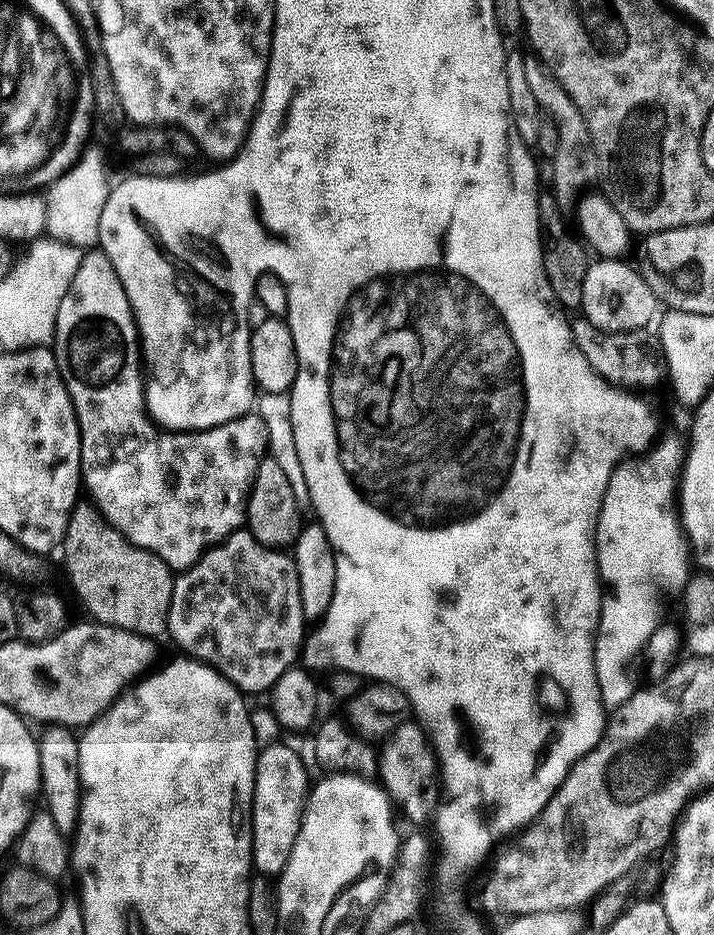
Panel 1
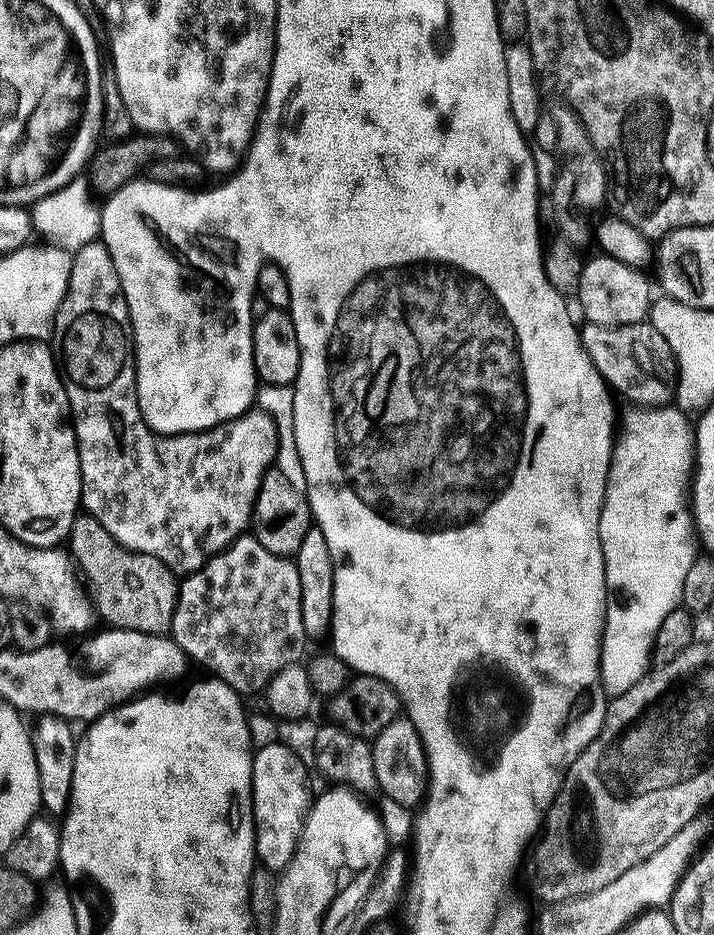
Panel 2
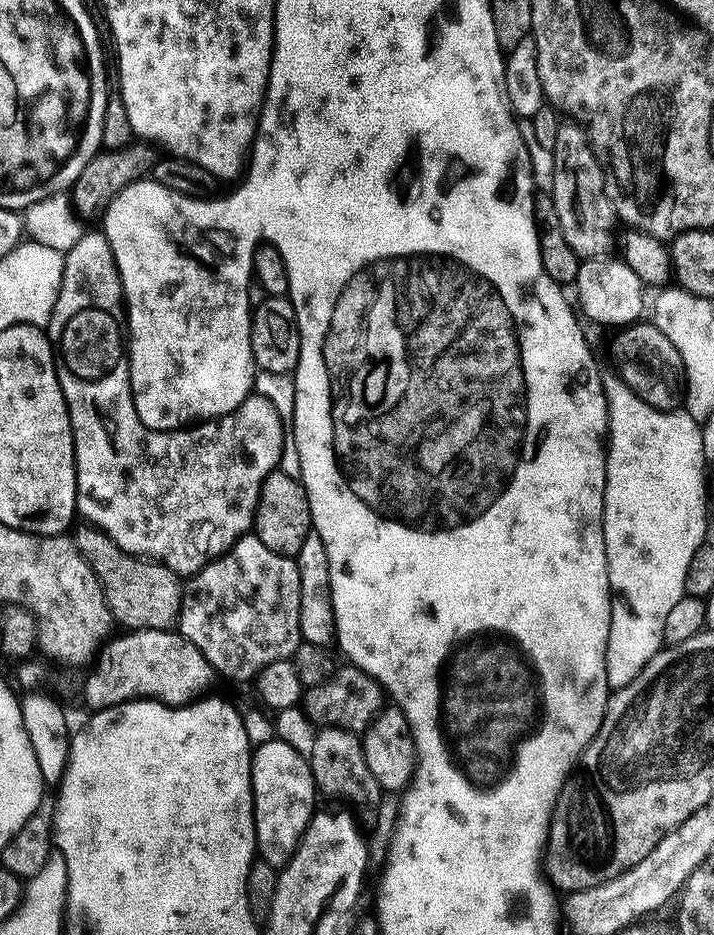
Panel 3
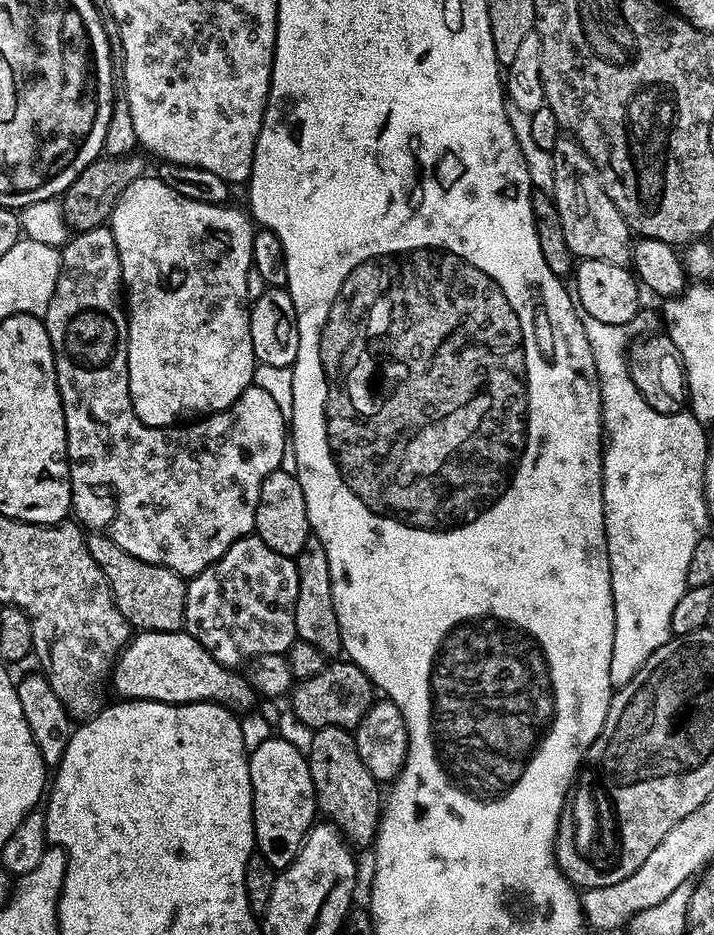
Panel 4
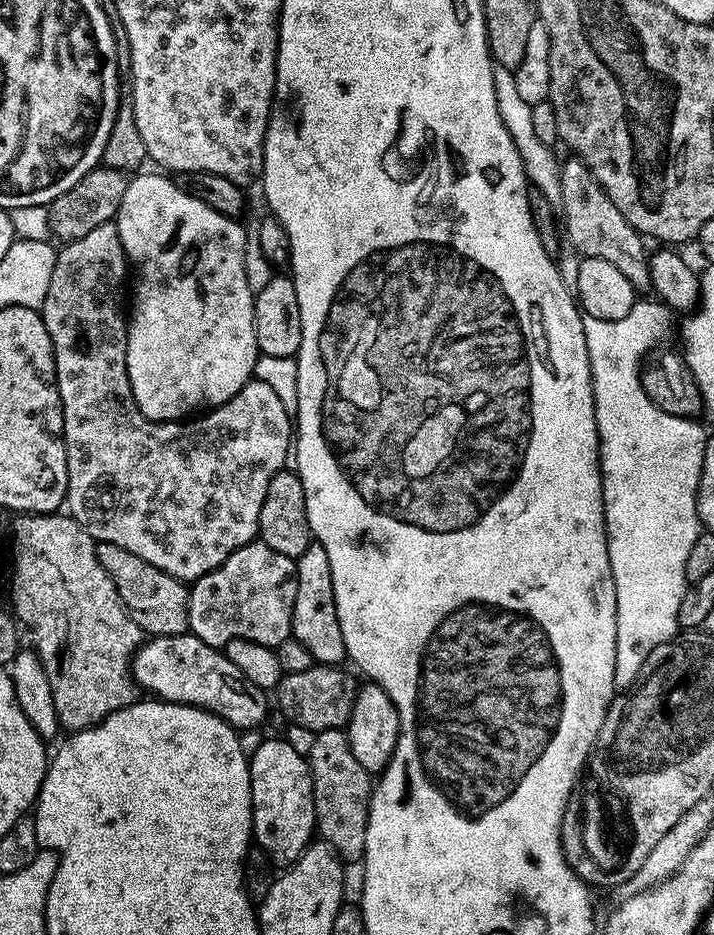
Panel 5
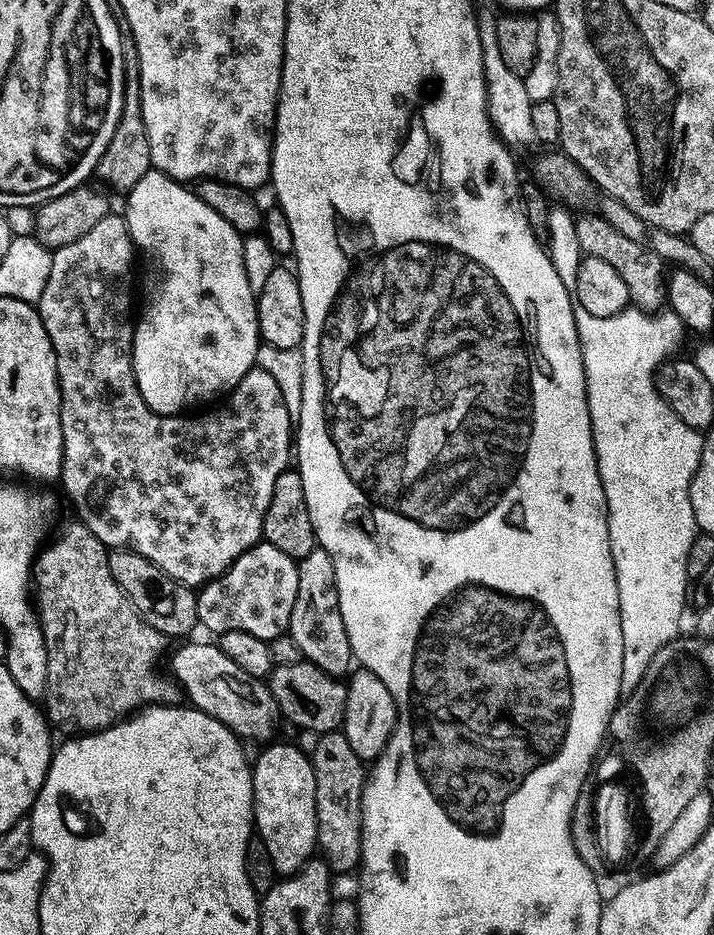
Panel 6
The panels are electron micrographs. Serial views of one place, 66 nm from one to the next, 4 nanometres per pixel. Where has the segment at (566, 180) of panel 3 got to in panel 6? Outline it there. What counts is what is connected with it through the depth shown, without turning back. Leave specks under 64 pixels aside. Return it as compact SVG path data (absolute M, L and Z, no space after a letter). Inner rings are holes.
M599 214L579 217L576 220L576 233L580 250L584 256L602 258L602 262L610 262L618 274L622 274L622 282L626 282L628 299L635 307L644 312L659 312L665 307L668 286L666 283L666 265L658 254L654 254L647 243L626 238L614 226Z

